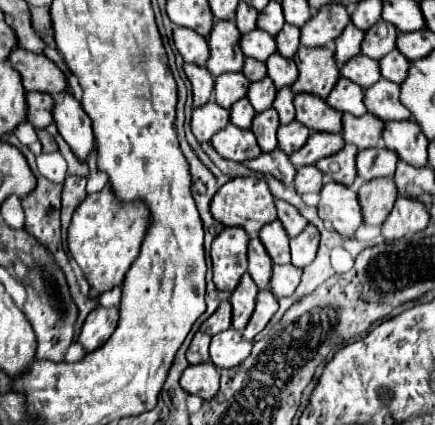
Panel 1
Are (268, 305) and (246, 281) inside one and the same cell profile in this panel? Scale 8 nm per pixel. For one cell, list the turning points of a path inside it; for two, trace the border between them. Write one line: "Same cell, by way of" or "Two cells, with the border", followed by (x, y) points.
Two cells, with the border (242, 332), (246, 328), (246, 325), (250, 322), (251, 316), (253, 315), (259, 290)

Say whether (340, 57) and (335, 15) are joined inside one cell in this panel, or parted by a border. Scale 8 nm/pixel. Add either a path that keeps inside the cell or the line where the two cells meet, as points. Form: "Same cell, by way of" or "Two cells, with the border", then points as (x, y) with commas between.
Two cells, with the border (332, 47), (336, 37), (351, 22)

